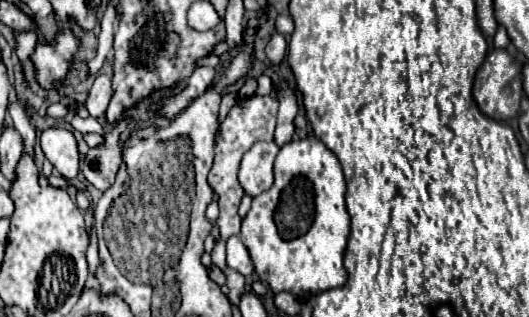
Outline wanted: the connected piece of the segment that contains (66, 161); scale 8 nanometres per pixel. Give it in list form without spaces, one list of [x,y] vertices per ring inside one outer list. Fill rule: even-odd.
[[[49,127],[39,137],[41,149],[51,165],[65,177],[73,179],[79,173],[79,149],[73,133],[63,127]]]

